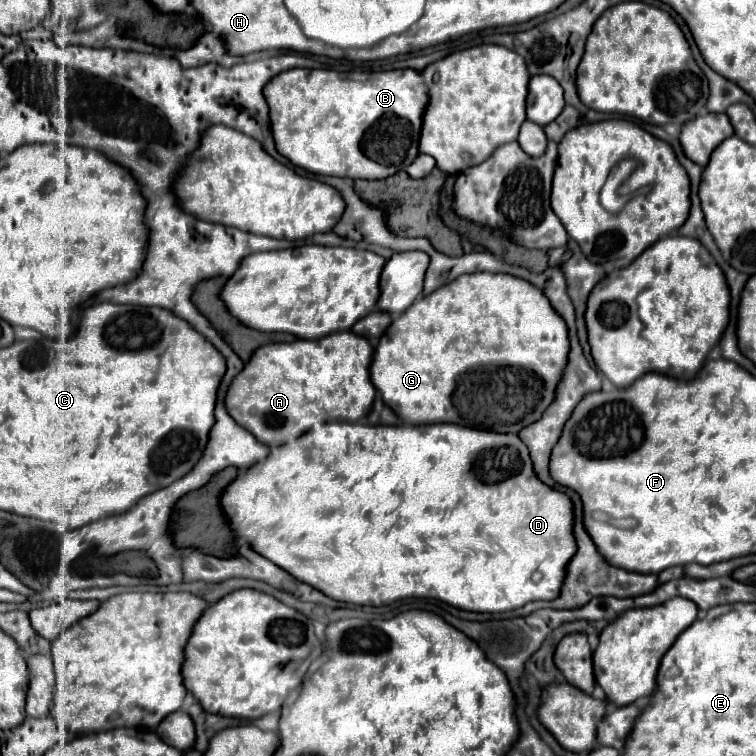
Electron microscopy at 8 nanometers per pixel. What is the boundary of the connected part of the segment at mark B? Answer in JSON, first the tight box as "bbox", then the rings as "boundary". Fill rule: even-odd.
{"bbox":[264,68,428,180],"boundary":[[[294,68],[274,76],[264,86],[264,98],[270,108],[270,126],[276,150],[294,166],[314,174],[340,178],[380,180],[404,170],[418,156],[418,138],[422,114],[428,102],[426,84],[418,70],[390,72],[336,72]]]}

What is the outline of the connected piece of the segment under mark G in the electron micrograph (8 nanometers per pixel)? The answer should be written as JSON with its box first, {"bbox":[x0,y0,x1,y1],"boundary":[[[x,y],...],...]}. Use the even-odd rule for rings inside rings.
{"bbox":[370,272,570,432],"boundary":[[[488,272],[464,274],[464,276],[456,278],[454,282],[446,284],[444,288],[438,288],[436,292],[418,298],[404,314],[398,316],[398,320],[394,320],[388,326],[388,332],[384,332],[384,336],[380,338],[380,342],[374,350],[372,364],[370,364],[370,380],[374,382],[376,390],[380,388],[384,404],[390,406],[396,412],[396,416],[402,418],[402,422],[410,422],[410,424],[456,422],[456,424],[464,424],[464,426],[488,428],[494,432],[520,432],[528,424],[528,418],[532,416],[532,412],[538,404],[552,404],[554,390],[562,378],[564,364],[568,362],[568,348],[570,348],[568,330],[566,330],[562,316],[558,316],[558,312],[554,312],[548,298],[542,292],[538,292],[530,282],[510,276],[510,274],[488,274]]]}

